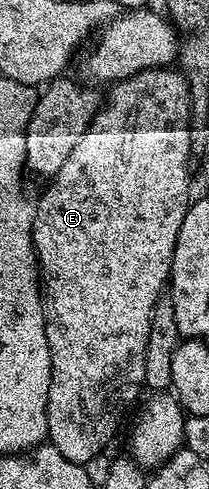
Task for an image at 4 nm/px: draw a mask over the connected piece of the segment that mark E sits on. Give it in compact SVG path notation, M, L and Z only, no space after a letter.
M169 66L154 67L138 75L115 82L109 88L110 96L105 96L98 114L90 123L90 128L80 137L76 149L68 153L68 161L49 180L46 192L37 196L34 209L34 253L38 260L40 286L44 292L46 308L46 336L48 353L52 365L52 377L48 385L48 405L46 406L46 433L49 446L55 447L68 461L90 465L90 462L110 443L110 438L118 431L122 414L139 402L138 394L144 391L144 353L148 349L148 325L152 321L152 309L158 299L163 298L170 281L170 266L176 249L176 237L180 225L190 208L190 87L181 70Z

